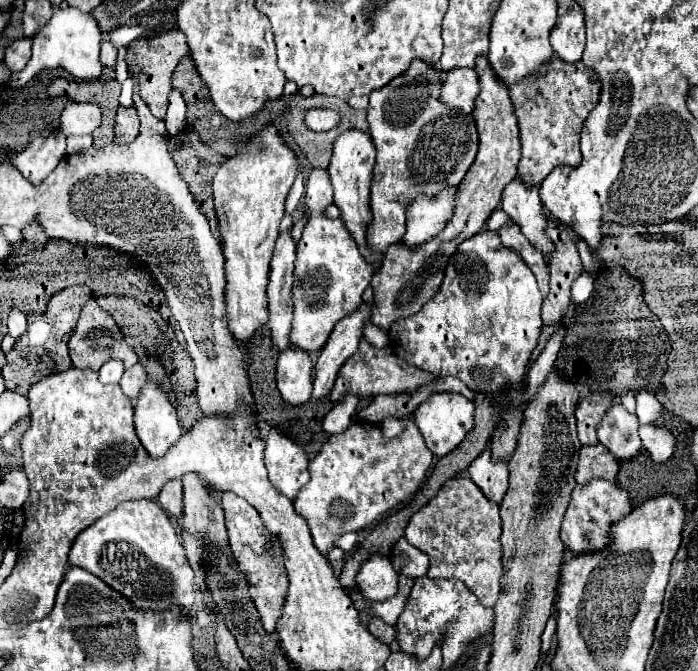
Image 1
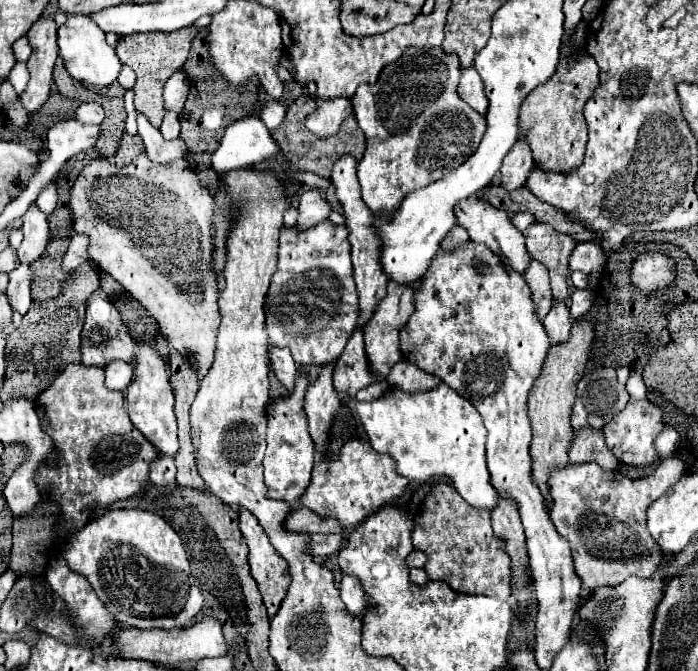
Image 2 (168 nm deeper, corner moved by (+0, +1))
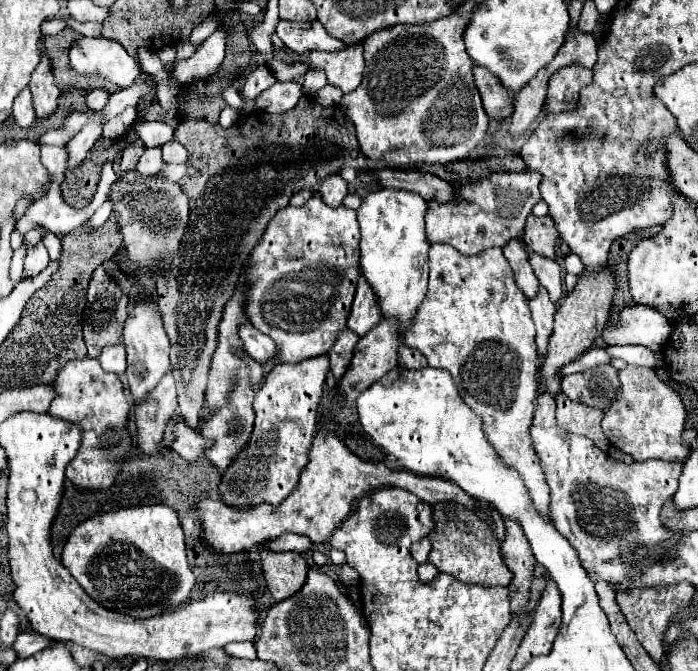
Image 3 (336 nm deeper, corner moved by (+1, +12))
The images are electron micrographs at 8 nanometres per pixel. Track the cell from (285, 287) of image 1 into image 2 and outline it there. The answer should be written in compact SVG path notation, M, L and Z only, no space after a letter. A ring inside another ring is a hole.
M316 189L304 191L300 195L300 205L298 205L298 227L300 229L308 229L320 221L326 221L330 215L330 205L326 203L326 199L322 199L322 195Z

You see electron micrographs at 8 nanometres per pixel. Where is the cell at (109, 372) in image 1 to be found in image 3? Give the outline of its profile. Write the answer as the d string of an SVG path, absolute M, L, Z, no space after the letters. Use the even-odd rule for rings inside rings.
M123 344L105 346L101 356L99 356L99 362L101 362L105 372L123 374L125 372L125 346Z

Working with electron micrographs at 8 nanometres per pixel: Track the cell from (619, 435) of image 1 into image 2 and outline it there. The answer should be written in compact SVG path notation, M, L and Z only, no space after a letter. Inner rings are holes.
M630 399L626 407L602 429L602 433L604 433L608 449L616 455L618 461L626 465L650 465L652 461L658 459L652 447L652 441L662 431L662 427L664 427L664 419L662 419L660 407L656 407L648 399L642 399L642 401Z

